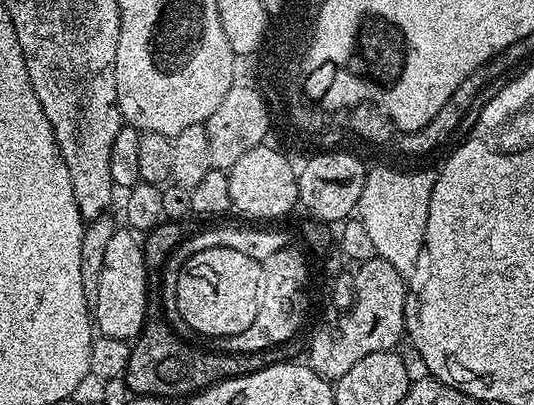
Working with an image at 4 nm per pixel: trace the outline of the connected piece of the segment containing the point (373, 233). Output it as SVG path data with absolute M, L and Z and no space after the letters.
M433 168L420 173L402 173L399 169L374 169L368 172L365 187L357 210L357 220L365 223L365 231L373 239L376 254L385 258L401 274L410 274L415 264L420 264L425 253L423 240L429 219L429 199L437 173Z

